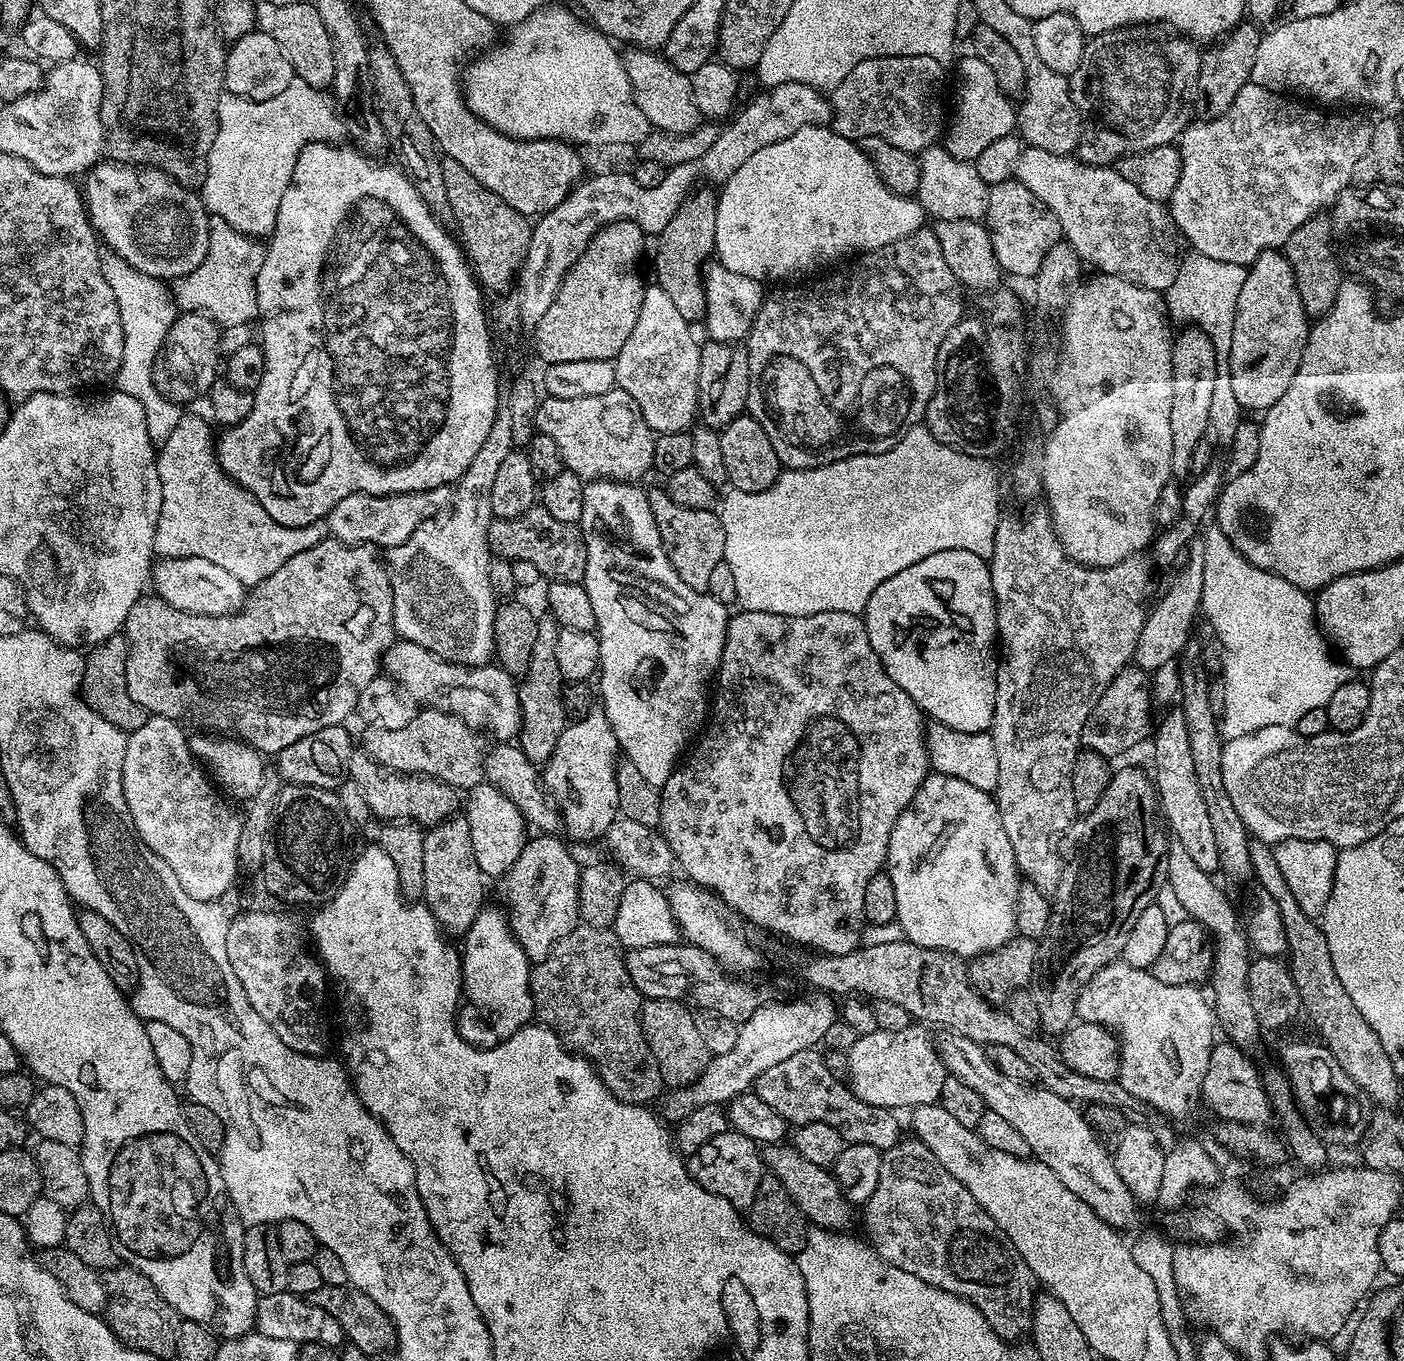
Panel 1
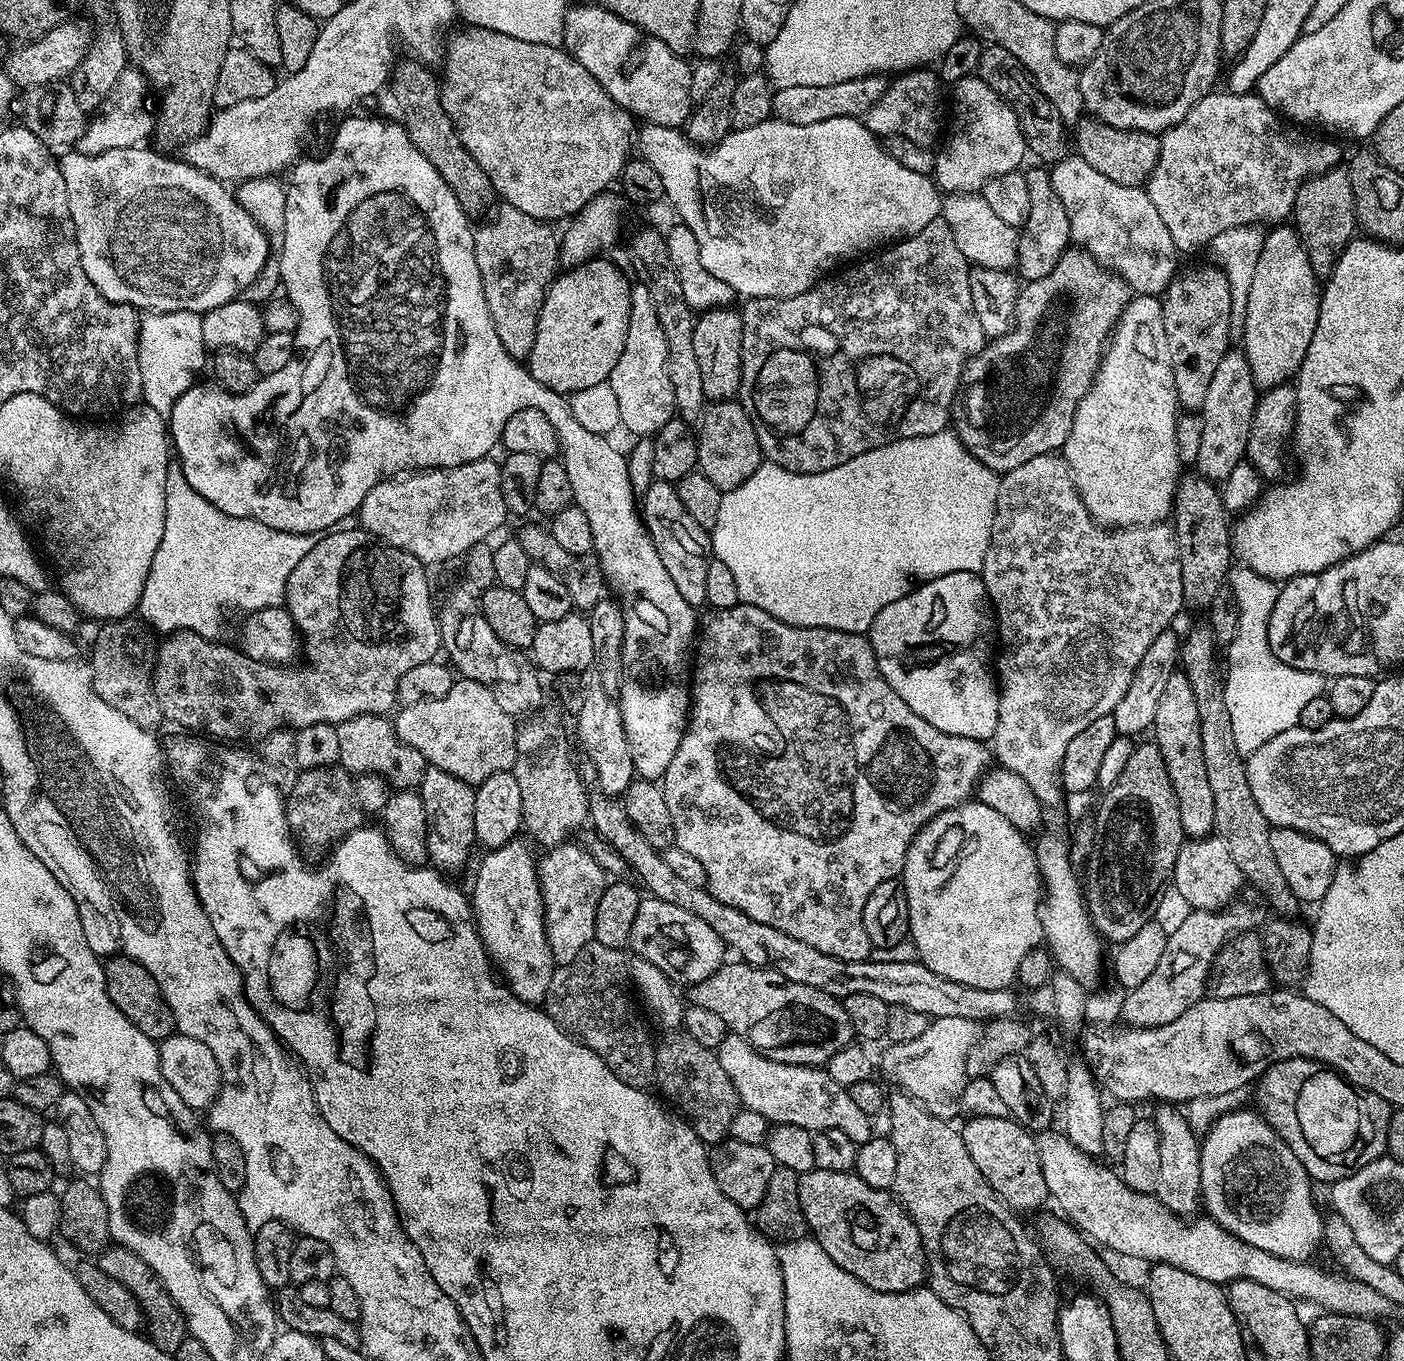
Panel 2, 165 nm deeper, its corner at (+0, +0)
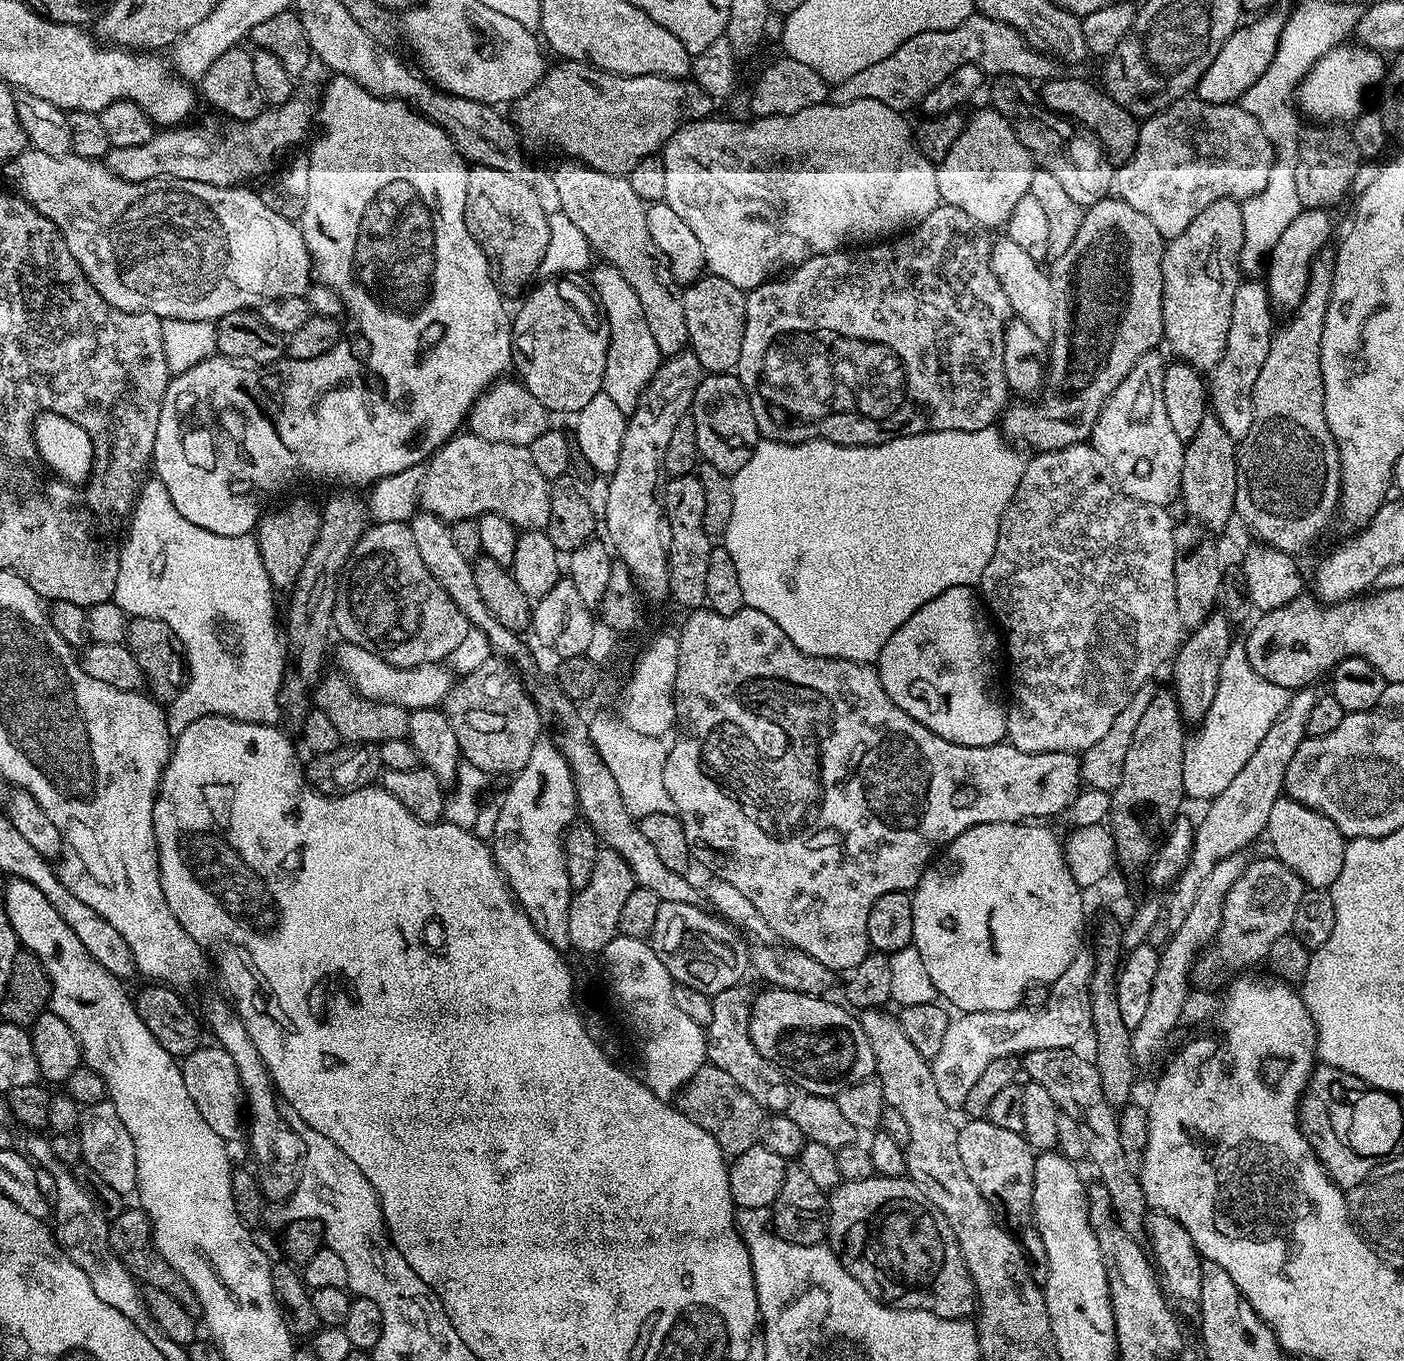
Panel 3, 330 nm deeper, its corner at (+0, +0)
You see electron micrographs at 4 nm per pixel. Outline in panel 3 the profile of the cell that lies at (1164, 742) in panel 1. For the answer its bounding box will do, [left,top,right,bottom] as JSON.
[1170,610,1234,722]

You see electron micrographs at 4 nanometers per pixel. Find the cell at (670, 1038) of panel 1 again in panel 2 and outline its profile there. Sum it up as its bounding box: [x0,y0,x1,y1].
[656,1034,742,1146]

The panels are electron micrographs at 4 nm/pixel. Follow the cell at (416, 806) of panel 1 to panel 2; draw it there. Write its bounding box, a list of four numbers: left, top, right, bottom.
[336,714,430,790]

